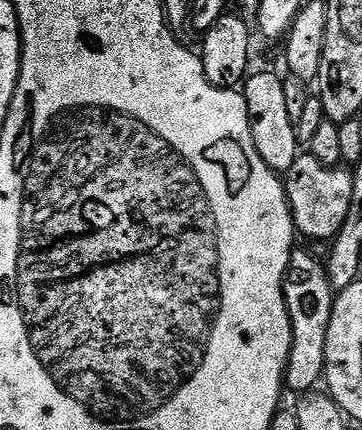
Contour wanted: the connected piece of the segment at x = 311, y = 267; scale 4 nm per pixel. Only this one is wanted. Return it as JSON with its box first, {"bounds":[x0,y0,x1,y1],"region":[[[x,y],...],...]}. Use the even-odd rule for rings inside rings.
{"bounds":[283,247,336,395],"region":[[[302,247],[292,249],[291,262],[283,279],[283,298],[291,320],[291,350],[283,380],[288,390],[306,395],[318,386],[315,385],[318,381],[320,384],[324,380],[327,372],[325,347],[336,298],[324,262],[320,258],[318,261],[309,250]]]}

